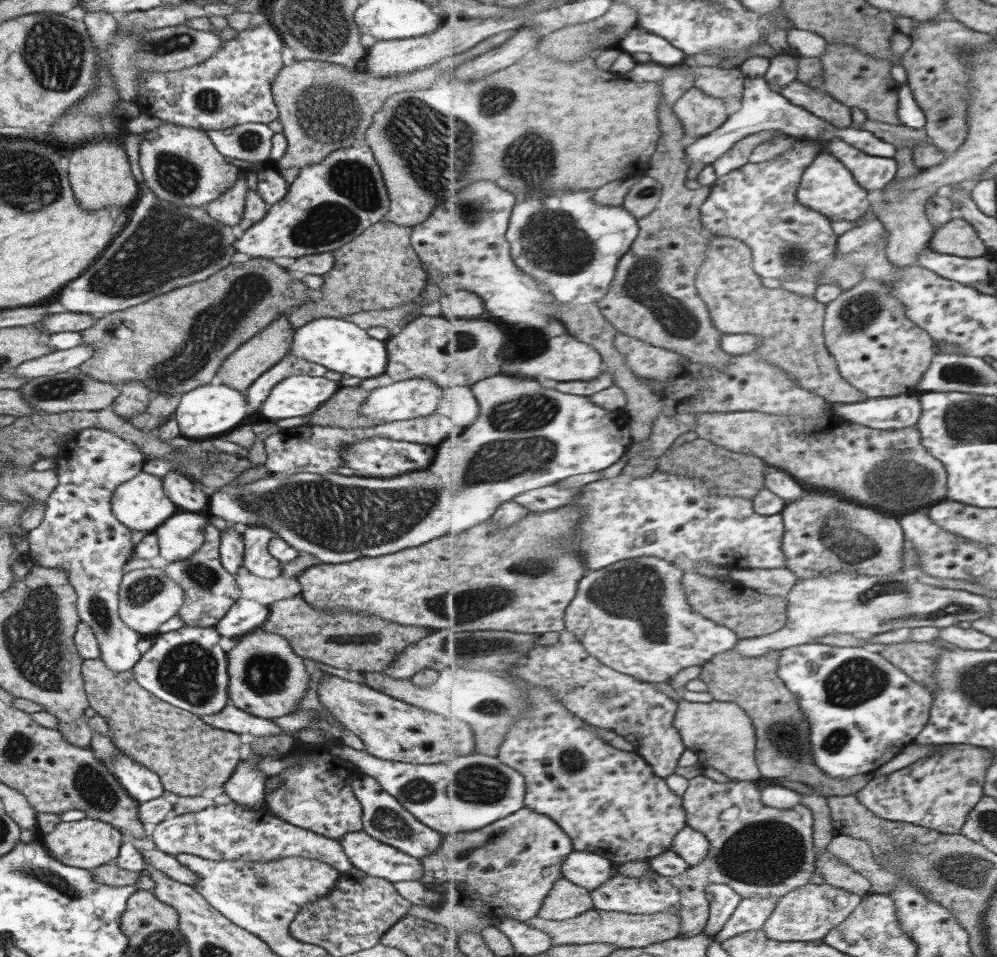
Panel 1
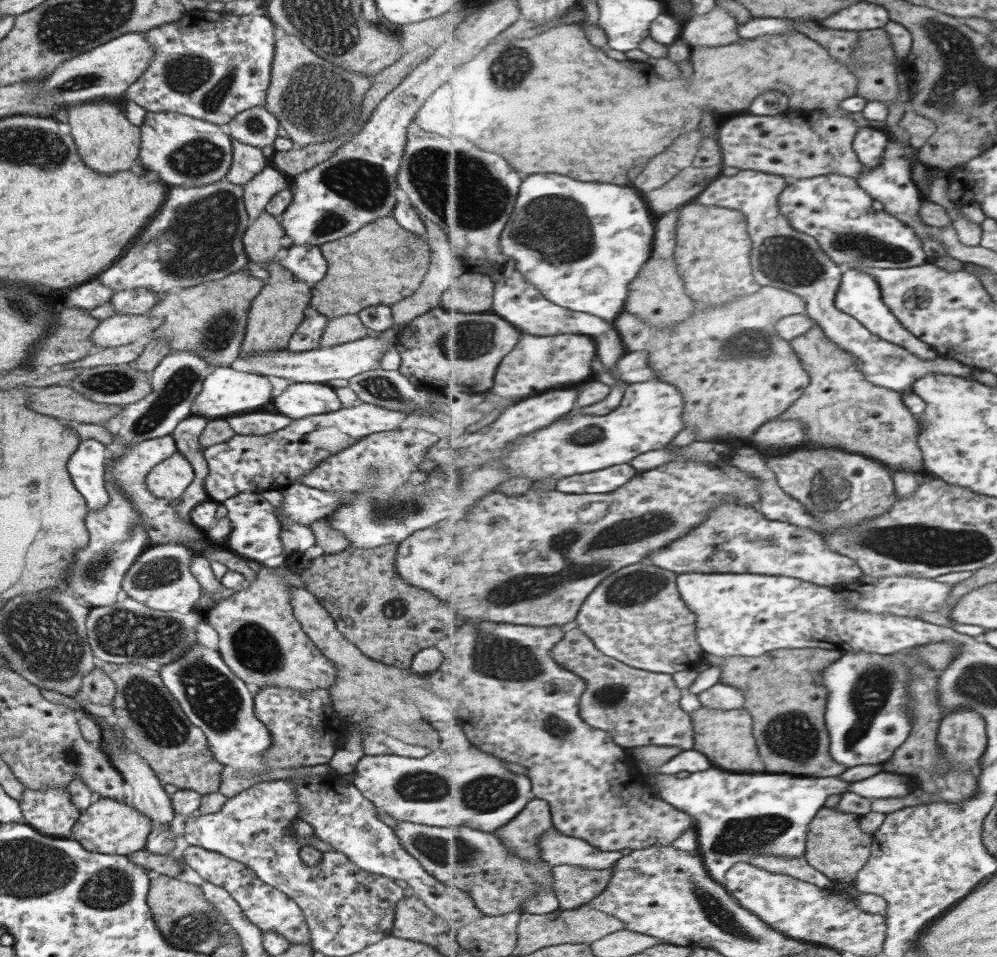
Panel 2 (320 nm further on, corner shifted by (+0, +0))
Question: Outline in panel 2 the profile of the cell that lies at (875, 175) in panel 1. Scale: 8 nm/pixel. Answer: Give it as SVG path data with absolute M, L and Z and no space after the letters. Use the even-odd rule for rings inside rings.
M860 127L854 138L854 151L867 167L876 167L883 160L891 135L875 127Z

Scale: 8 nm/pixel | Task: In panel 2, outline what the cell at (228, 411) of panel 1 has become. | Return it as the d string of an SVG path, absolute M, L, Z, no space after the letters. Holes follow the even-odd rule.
M228 366L215 367L211 374L203 379L201 390L192 402L190 414L201 416L208 421L225 420L235 414L241 415L243 412L259 408L261 404L271 400L269 392L271 392L271 386L269 386L269 380L266 376L233 370Z

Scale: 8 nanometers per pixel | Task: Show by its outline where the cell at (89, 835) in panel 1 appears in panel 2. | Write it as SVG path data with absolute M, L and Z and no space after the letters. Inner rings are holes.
M98 798L92 802L79 819L71 827L68 838L75 839L88 851L101 854L127 855L141 850L146 845L146 838L152 826L149 818L135 812L133 807L125 805L123 801L111 798Z

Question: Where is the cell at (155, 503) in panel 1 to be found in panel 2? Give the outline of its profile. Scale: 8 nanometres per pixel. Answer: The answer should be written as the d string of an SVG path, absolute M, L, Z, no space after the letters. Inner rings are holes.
M176 450L147 473L145 486L157 498L171 501L183 494L193 475L191 463L187 462L184 454Z

